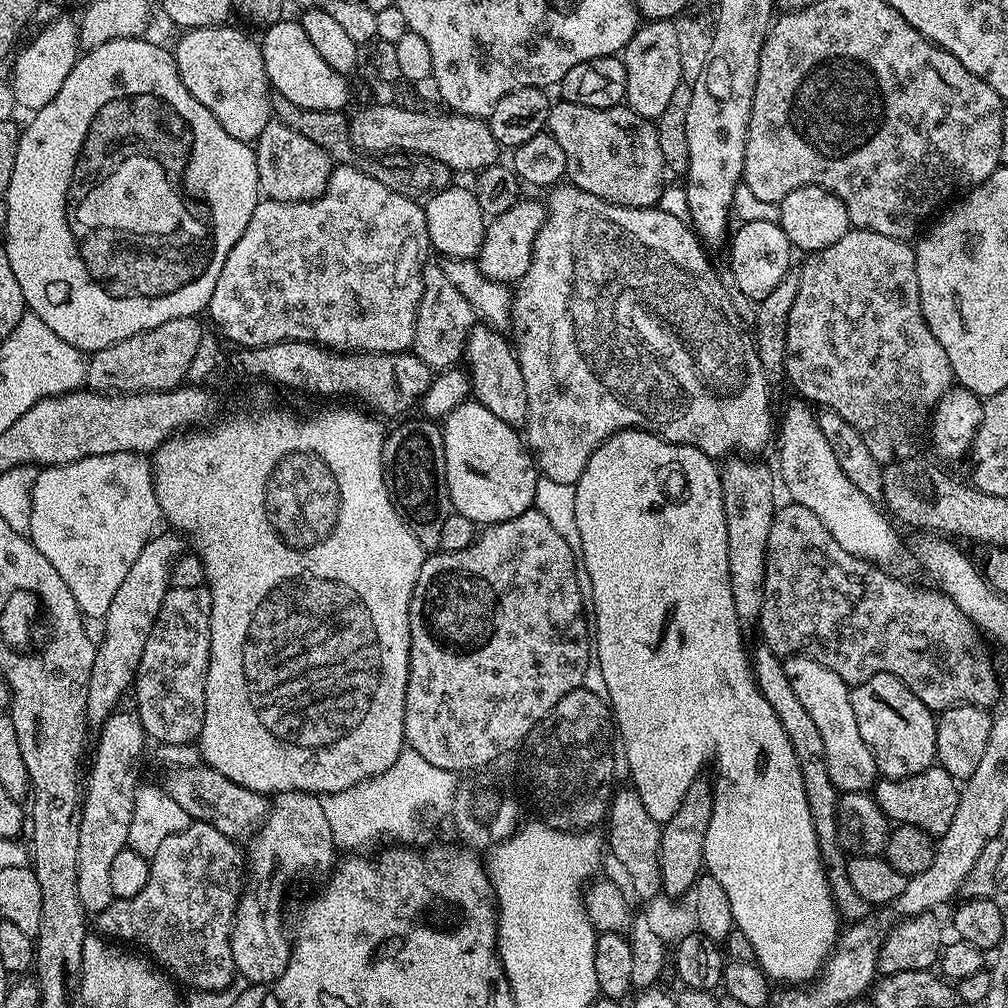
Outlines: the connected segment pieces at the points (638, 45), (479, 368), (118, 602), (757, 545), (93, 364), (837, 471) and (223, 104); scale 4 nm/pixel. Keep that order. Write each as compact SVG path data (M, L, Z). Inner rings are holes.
M672 20L641 23L634 38L624 47L622 59L626 66L626 104L647 120L656 121L666 110L674 90L682 83L678 28Z
M473 326L468 335L462 357L466 372L471 379L471 395L475 403L486 406L490 414L502 418L510 427L520 430L528 423L526 406L526 378L522 378L520 359L516 357L513 343L503 340L501 333L487 326Z
M176 532L153 535L130 566L125 580L118 586L114 599L102 621L102 638L98 640L93 669L87 686L87 720L89 727L103 727L109 716L119 707L119 700L135 683L136 672L141 664L142 652L153 622L165 600L171 583L172 565L183 555L183 537Z
M728 458L720 468L722 506L726 514L726 546L730 558L730 594L734 594L734 610L744 626L755 625L760 618L766 582L766 542L770 538L770 522L778 507L777 477L773 469L771 472L756 460L759 459Z
M196 316L174 318L170 322L162 322L162 326L154 326L130 338L122 338L122 342L114 342L114 346L106 346L102 350L91 353L86 377L87 387L101 394L171 392L173 388L181 387L188 377L190 362L194 362L194 354L198 354L198 342L202 342L206 331L205 325L200 325L198 321Z
M795 403L785 410L784 421L778 424L778 476L783 491L784 488L788 491L787 499L813 512L814 518L822 522L822 526L832 535L834 542L842 546L842 550L871 564L878 564L885 570L891 569L891 564L900 560L900 540L892 529L893 521L885 515L877 501L862 494L862 490L858 490L858 486L846 478L842 466L838 466L838 458L834 458L834 450L830 450L830 442L826 442L826 434L822 434L818 426L817 413L807 403Z
M225 22L209 28L181 31L180 41L174 47L176 69L182 78L182 86L186 86L186 90L190 90L190 94L194 94L194 98L198 98L198 102L202 102L202 106L206 106L206 110L210 110L210 114L214 114L214 118L222 122L222 130L226 130L230 138L255 142L274 118L274 92L268 82L259 43L255 39L252 41L242 29L231 28L230 25L231 23Z

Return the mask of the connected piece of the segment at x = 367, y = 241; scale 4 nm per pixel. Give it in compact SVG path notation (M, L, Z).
M352 162L337 163L332 169L326 190L317 200L303 200L295 204L264 198L254 206L254 214L250 214L250 222L246 222L246 230L242 230L242 238L238 238L238 242L234 242L234 250L226 254L222 274L218 274L218 282L214 282L214 294L210 294L210 302L206 309L206 316L216 323L215 331L227 343L229 340L230 343L236 344L232 346L261 348L267 344L301 340L350 353L406 352L411 349L416 329L416 315L424 289L424 270L430 260L426 214L417 201L390 190L390 186L382 186L382 182L378 182L375 174L371 171L363 172L354 165L355 163Z

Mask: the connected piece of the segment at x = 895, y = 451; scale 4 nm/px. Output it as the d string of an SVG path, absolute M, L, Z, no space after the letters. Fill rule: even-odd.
M852 228L842 238L838 238L838 242L834 242L834 246L830 246L821 252L813 252L807 257L808 260L804 264L804 268L799 269L800 285L798 286L798 298L794 298L794 310L790 310L790 318L788 319L788 333L786 334L786 362L784 363L784 374L787 383L792 383L792 388L797 392L801 401L807 402L809 405L817 406L821 409L829 408L838 414L842 414L842 418L846 418L846 422L850 422L850 426L854 426L854 430L858 430L858 434L862 434L862 438L866 441L866 447L870 450L870 454L874 454L874 458L881 462L899 462L909 459L913 455L912 452L916 448L916 439L920 436L920 431L929 427L933 418L933 413L938 406L938 402L948 393L949 388L953 387L954 377L952 367L950 366L950 358L946 358L946 350L942 350L942 346L938 343L938 338L934 338L934 334L930 334L930 326L926 326L926 318L922 318L922 302L918 298L918 274L916 273L916 249L907 240L895 240L886 234L878 234L871 232L865 228Z

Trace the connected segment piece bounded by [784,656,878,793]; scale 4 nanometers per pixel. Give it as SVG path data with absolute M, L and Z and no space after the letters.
M790 656L784 660L786 678L790 678L790 687L794 695L806 706L810 718L818 725L826 745L826 766L830 766L830 780L840 793L868 792L878 779L876 763L862 742L862 733L858 731L858 718L854 718L852 693L850 685L834 670L826 670L822 662L814 662L814 658L805 656Z

